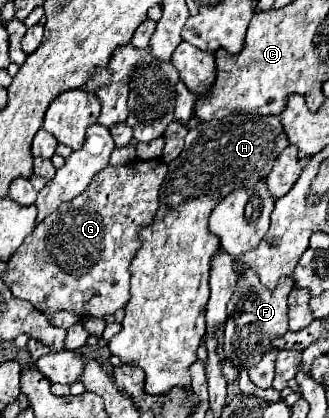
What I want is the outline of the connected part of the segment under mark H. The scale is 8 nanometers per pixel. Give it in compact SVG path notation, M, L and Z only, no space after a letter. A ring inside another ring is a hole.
M230 114L222 120L200 122L186 134L186 146L182 156L168 164L170 172L160 190L160 208L150 226L140 232L142 248L130 264L132 286L130 302L126 304L126 316L122 320L122 330L108 342L108 348L122 364L140 366L146 372L146 394L168 394L174 386L190 392L190 366L198 360L196 350L202 344L206 332L206 302L210 296L208 276L210 260L220 248L218 236L208 232L208 218L214 206L234 192L236 188L248 188L268 176L276 156L288 146L284 128L278 116L252 116L252 114Z

